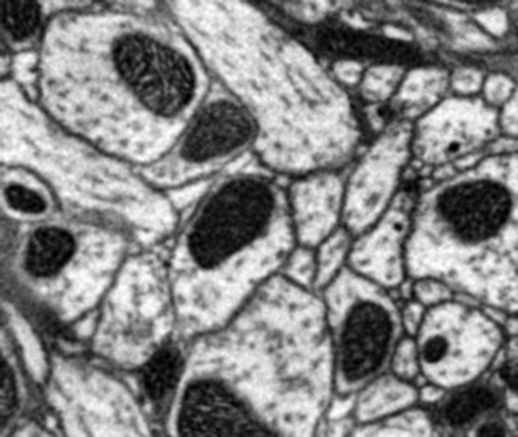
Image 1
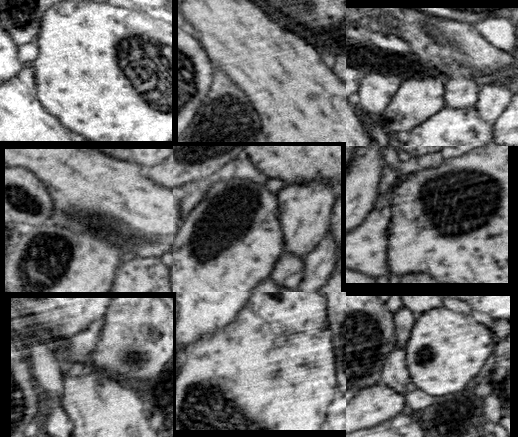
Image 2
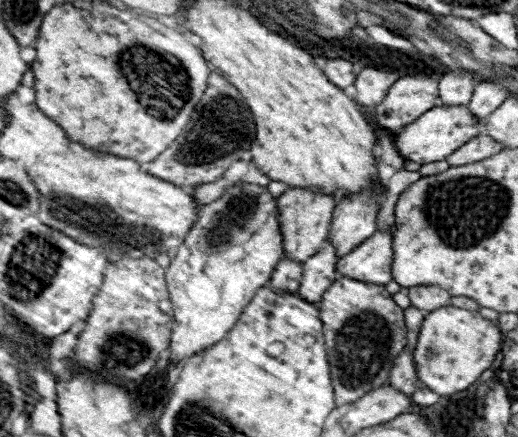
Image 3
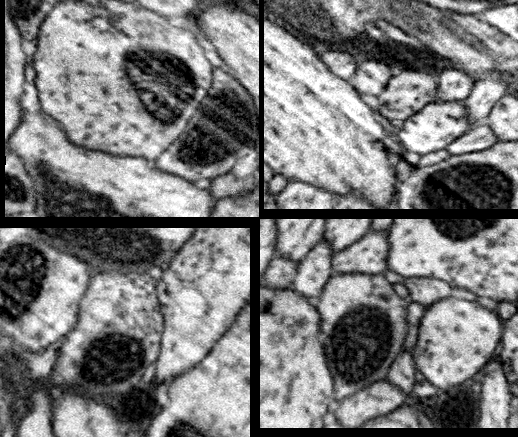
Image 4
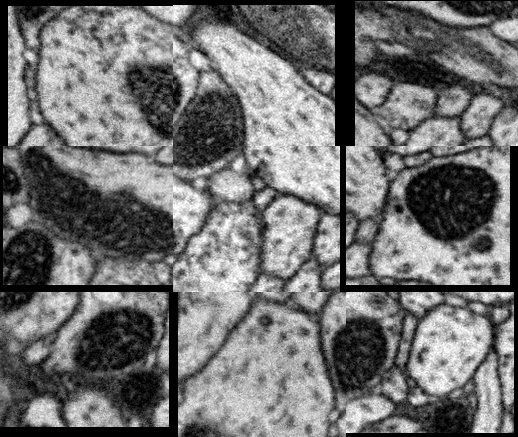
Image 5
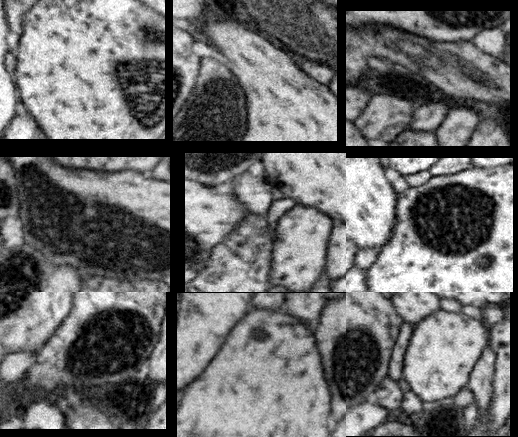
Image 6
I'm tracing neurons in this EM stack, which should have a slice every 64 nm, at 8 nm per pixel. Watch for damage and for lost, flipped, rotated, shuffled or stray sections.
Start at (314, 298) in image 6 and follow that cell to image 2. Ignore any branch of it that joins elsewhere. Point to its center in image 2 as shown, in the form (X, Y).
(321, 265)

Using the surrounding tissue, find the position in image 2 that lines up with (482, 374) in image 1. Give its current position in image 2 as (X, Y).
(473, 378)

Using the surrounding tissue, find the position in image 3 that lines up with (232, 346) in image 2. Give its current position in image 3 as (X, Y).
(229, 353)

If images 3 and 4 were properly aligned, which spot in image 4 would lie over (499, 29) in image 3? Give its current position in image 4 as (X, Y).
(504, 19)

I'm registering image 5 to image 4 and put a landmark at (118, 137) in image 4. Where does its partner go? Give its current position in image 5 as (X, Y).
(122, 145)

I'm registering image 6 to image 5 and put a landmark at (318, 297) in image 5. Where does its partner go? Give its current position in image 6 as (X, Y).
(317, 299)

